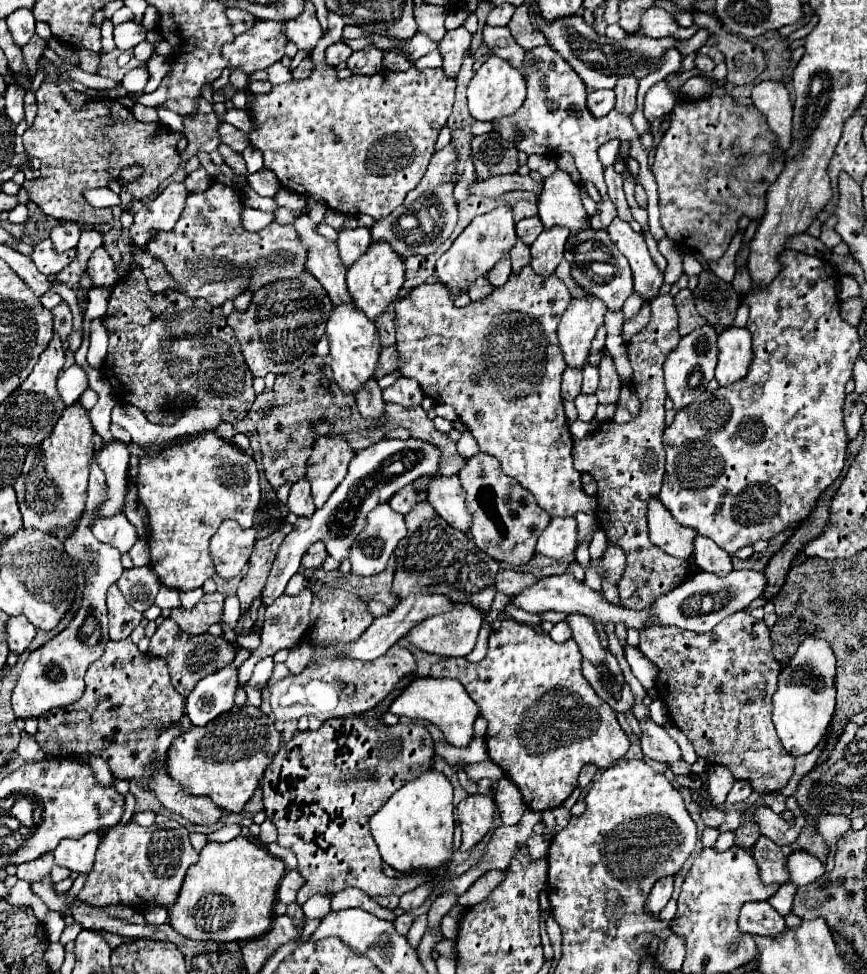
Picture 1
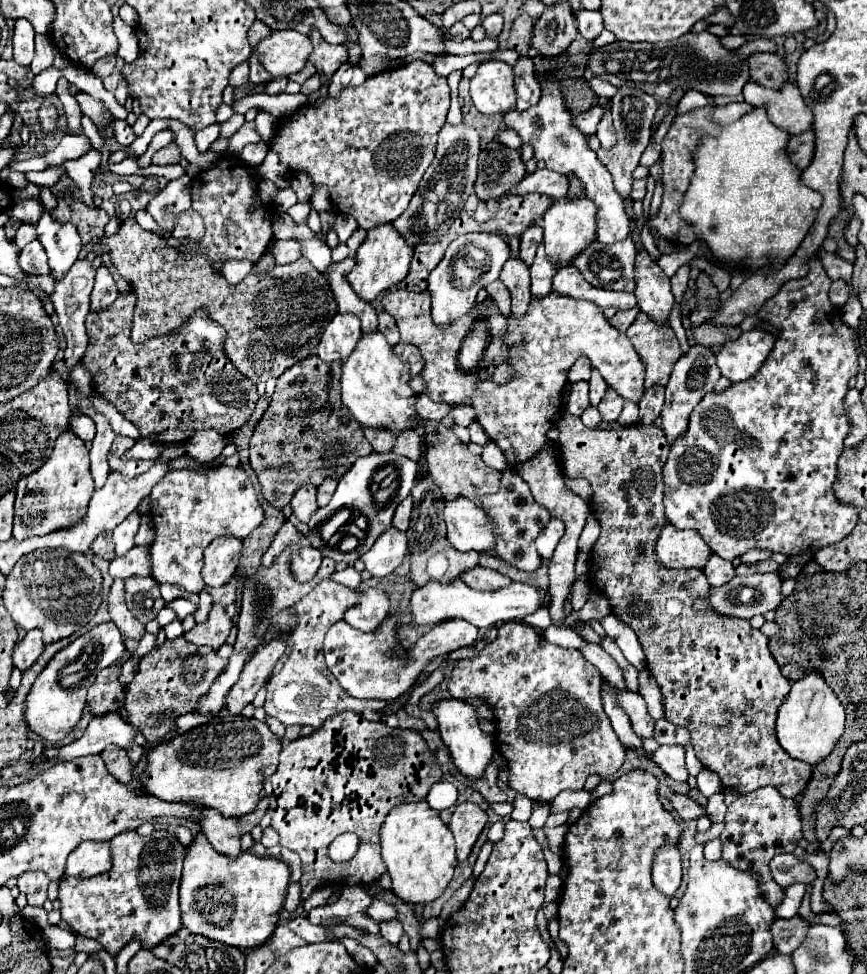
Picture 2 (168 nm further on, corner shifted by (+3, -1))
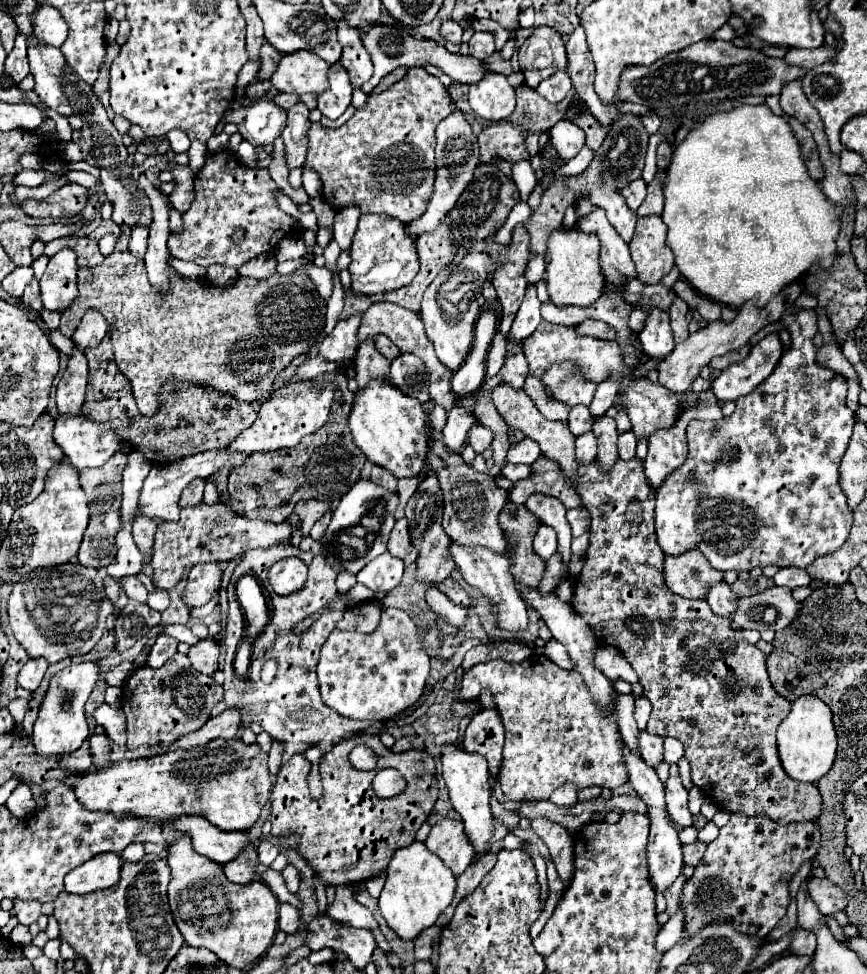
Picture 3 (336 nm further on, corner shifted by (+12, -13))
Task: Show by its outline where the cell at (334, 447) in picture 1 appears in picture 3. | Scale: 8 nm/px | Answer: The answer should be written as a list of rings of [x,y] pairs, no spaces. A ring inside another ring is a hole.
[[[326,512],[314,526],[312,526],[312,532],[310,532],[310,536],[314,538],[314,540],[320,540],[322,538],[322,534],[324,534],[324,530],[328,528],[328,522],[330,522],[330,512]]]

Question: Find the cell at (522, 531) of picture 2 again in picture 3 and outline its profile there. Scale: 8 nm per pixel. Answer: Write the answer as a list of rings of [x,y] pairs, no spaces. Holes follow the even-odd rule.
[[[508,502],[498,516],[498,524],[510,540],[510,546],[506,546],[504,554],[512,562],[510,572],[514,580],[536,588],[544,574],[544,560],[540,560],[540,556],[536,556],[532,550],[532,538],[540,526],[540,520],[528,512],[526,506]]]

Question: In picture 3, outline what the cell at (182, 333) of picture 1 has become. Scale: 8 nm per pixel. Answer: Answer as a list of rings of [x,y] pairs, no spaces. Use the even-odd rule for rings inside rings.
[[[110,330],[96,348],[86,350],[84,354],[88,358],[88,388],[82,414],[94,422],[110,424],[116,436],[126,440],[152,464],[174,462],[176,458],[186,458],[198,452],[226,448],[228,442],[232,442],[256,420],[256,412],[250,402],[240,402],[210,386],[198,386],[174,378],[162,386],[156,414],[144,416],[136,405],[130,380],[118,370],[112,358]]]

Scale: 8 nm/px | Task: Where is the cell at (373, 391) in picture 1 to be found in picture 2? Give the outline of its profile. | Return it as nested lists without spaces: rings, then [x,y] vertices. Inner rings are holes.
[[[365,428],[365,438],[373,446],[373,450],[381,452],[381,454],[393,450],[393,446],[395,446],[393,434],[389,430],[383,430],[383,428]]]

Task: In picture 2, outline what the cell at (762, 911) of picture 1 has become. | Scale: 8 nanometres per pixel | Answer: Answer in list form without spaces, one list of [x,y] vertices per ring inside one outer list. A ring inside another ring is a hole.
[[[795,914],[789,920],[777,918],[771,924],[775,950],[781,952],[781,954],[791,954],[805,940],[807,930],[809,930],[809,922],[801,914]]]

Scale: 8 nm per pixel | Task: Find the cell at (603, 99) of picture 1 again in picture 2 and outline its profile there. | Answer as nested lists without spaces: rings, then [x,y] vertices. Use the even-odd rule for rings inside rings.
[[[593,106],[591,110],[587,110],[587,112],[579,114],[579,116],[575,116],[575,118],[573,118],[573,126],[577,126],[577,128],[581,130],[581,134],[591,136],[591,134],[595,134],[597,124],[599,124],[603,112],[605,112],[605,110],[603,110],[601,106]]]

